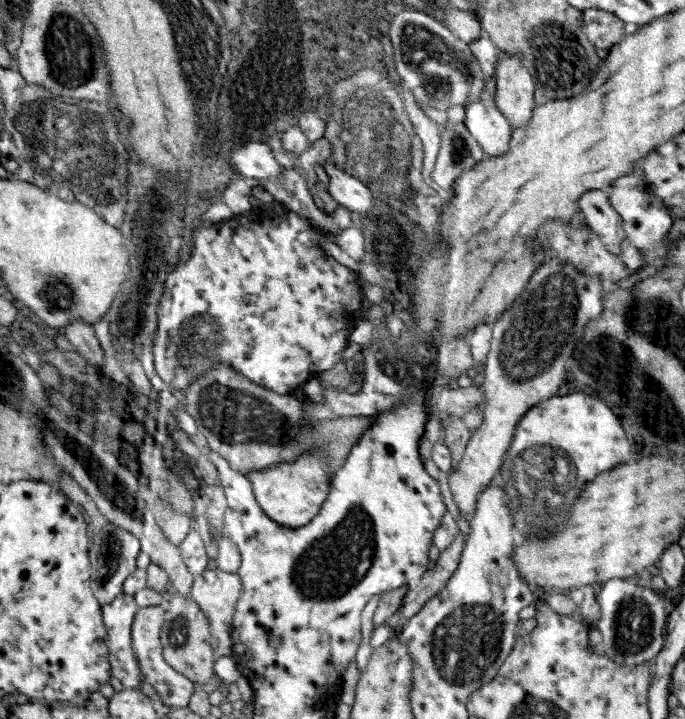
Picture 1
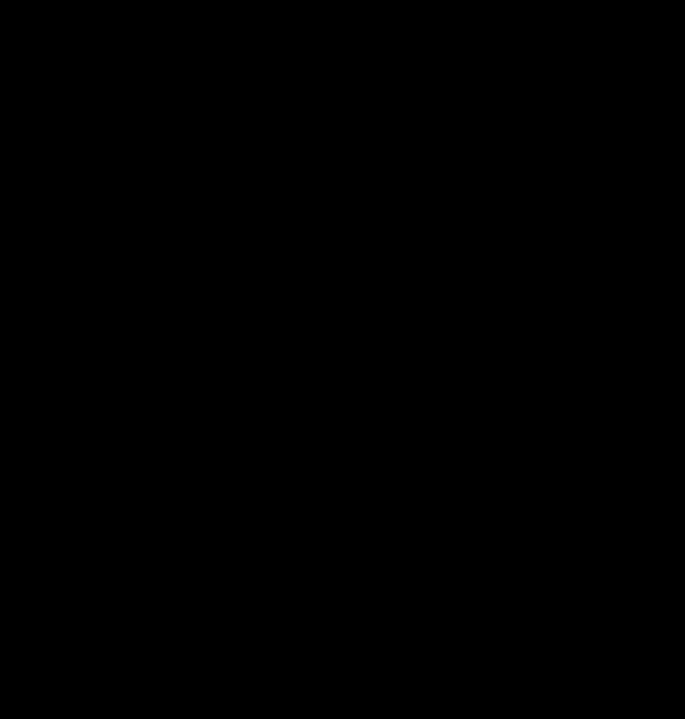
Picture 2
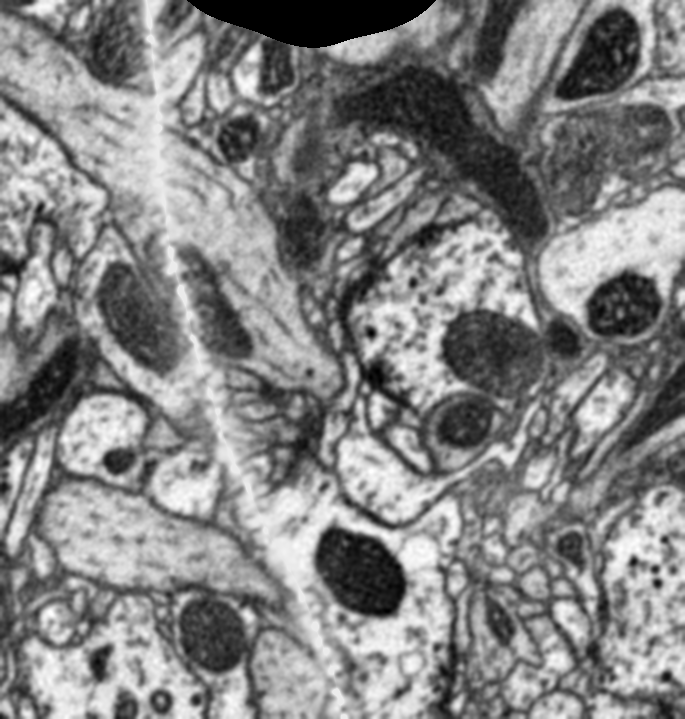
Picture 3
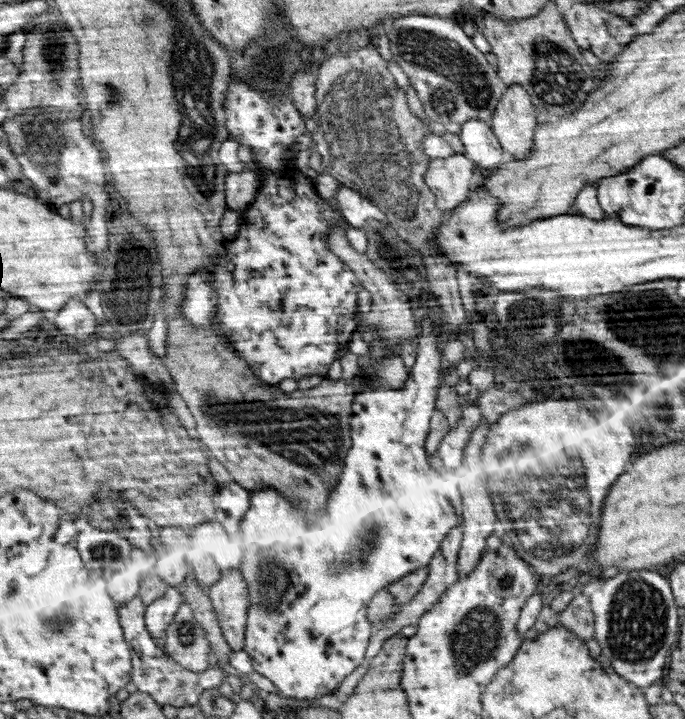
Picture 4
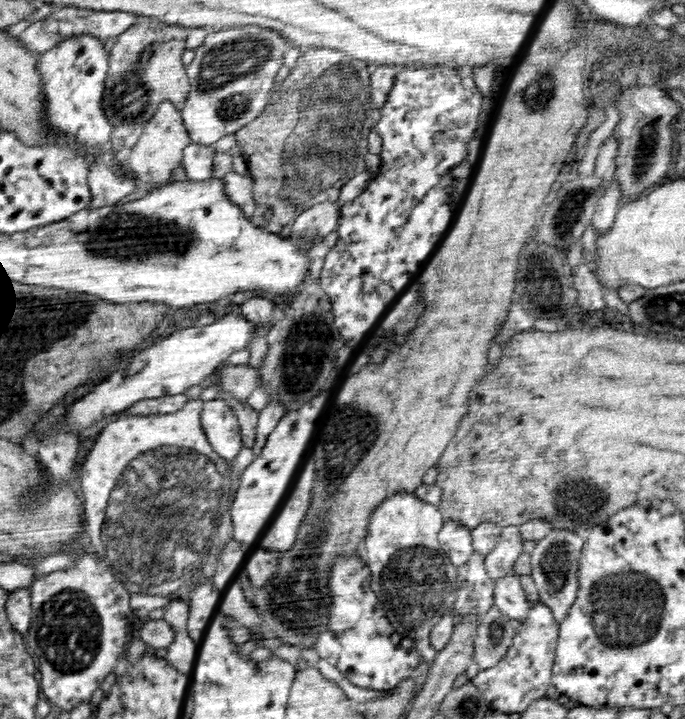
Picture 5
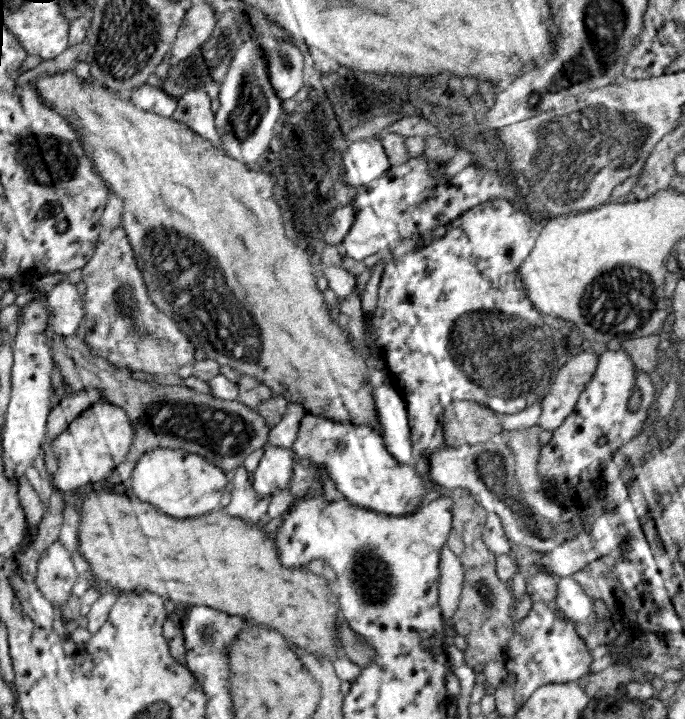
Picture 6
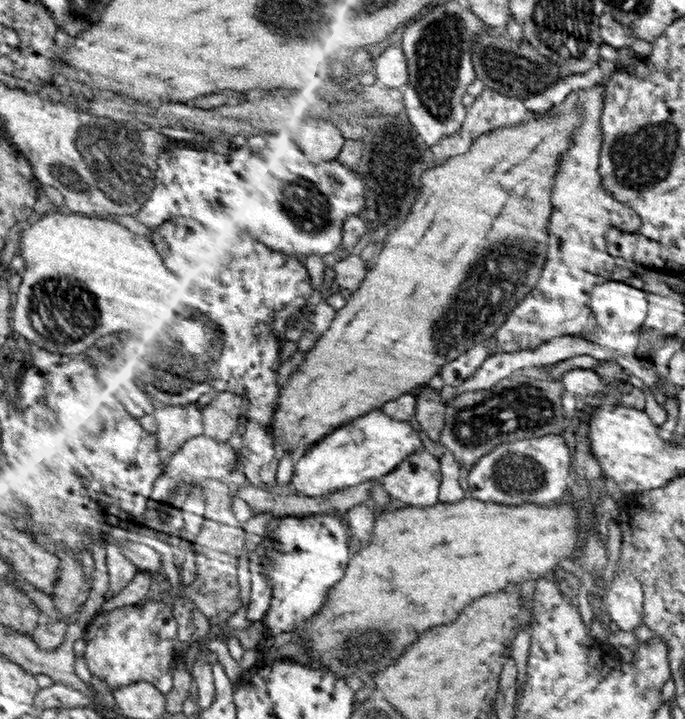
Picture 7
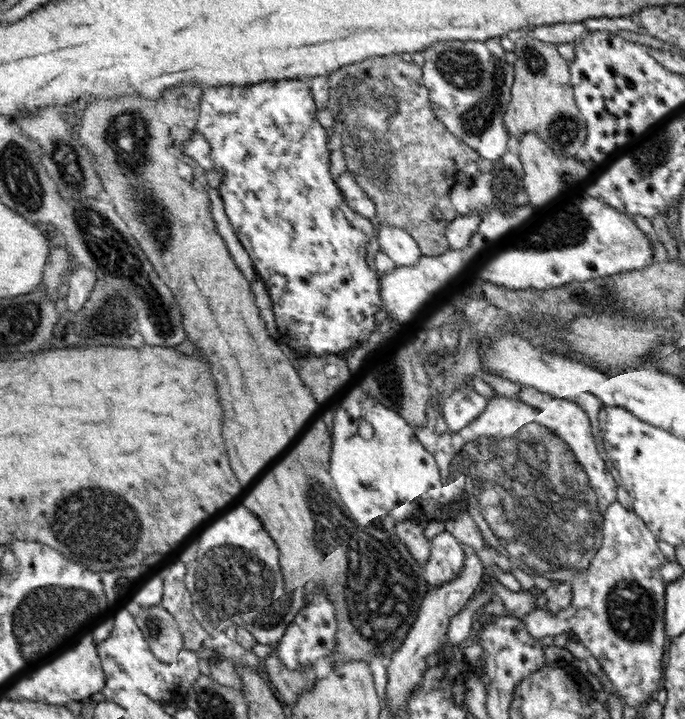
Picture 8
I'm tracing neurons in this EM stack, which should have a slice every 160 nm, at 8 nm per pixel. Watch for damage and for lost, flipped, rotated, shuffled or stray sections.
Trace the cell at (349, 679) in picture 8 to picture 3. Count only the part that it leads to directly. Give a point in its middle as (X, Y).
(285, 685)

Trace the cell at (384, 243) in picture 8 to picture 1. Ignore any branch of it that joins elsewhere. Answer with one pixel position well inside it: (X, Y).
(350, 193)

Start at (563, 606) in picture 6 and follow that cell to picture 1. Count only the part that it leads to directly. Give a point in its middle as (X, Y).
(120, 616)

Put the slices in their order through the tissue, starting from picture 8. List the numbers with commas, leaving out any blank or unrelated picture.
8, 5, 4, 1, 3, 6, 7

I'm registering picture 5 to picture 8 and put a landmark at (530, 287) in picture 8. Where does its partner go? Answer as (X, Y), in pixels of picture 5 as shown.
(133, 304)

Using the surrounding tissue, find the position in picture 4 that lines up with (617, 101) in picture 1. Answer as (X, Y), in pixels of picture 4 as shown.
(610, 104)

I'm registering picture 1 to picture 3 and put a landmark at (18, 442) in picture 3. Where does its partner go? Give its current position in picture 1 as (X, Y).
(664, 448)

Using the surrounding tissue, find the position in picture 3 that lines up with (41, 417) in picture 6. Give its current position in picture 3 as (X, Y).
(39, 411)

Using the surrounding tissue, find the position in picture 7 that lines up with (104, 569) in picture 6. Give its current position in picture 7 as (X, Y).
(586, 561)

